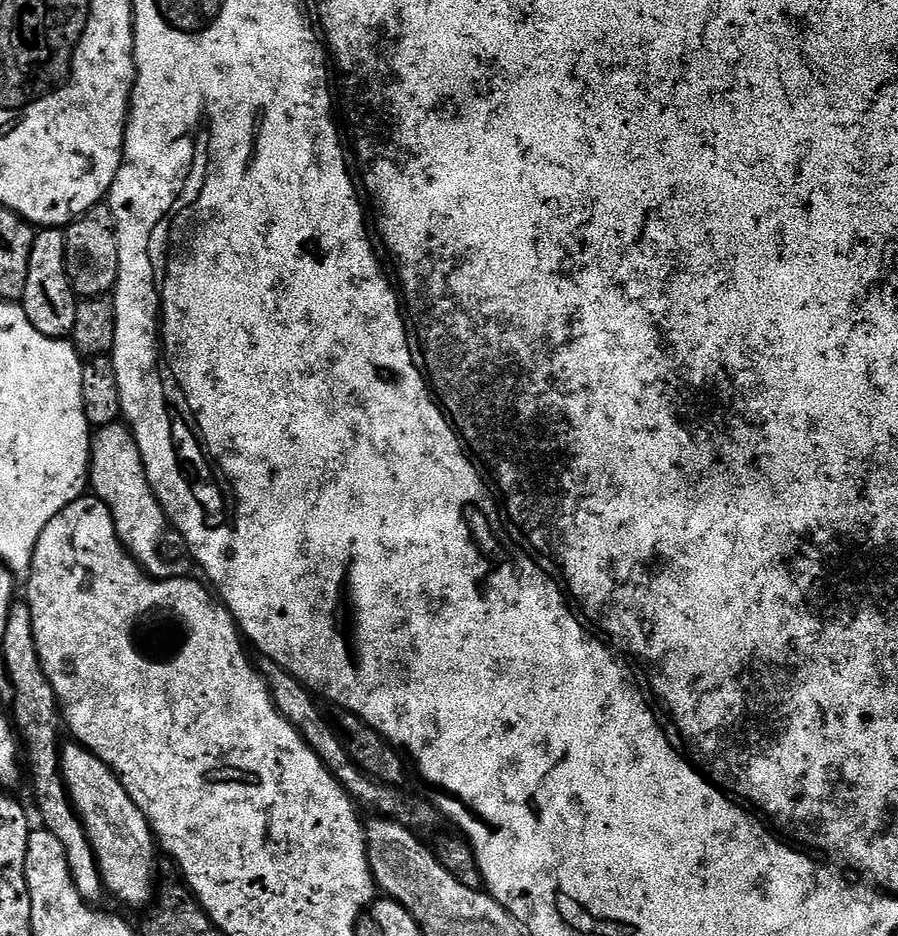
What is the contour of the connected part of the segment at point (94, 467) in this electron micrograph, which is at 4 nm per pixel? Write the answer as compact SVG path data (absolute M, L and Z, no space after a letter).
M127 423L104 424L93 431L90 488L99 500L106 502L114 518L118 538L149 576L157 580L171 580L173 576L185 575L183 562L167 560L160 549L160 543L164 540L166 517L146 478L146 466Z

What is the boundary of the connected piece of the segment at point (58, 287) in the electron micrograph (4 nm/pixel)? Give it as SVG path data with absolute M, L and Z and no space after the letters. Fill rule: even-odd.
M60 228L37 231L34 246L30 250L30 270L26 274L26 290L22 301L26 318L30 318L34 330L38 330L43 336L68 338L74 330L77 303L78 297L66 274L64 232Z

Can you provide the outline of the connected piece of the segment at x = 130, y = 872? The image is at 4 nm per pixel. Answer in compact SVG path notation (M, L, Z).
M69 742L61 747L60 774L64 777L72 806L84 823L92 843L105 889L111 895L113 892L124 904L147 905L153 899L154 885L157 883L158 841L142 810L138 810L130 794L126 794L122 782L110 770L110 766L106 766L102 758L98 758L83 744Z

